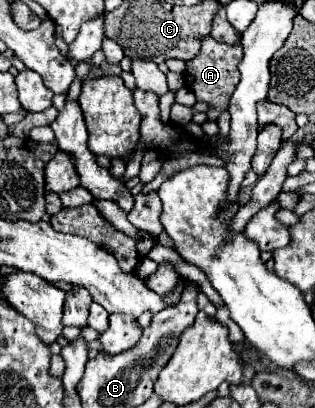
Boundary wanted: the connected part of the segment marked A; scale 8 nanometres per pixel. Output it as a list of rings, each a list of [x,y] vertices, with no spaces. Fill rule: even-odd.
[[[206,36],[196,58],[186,62],[186,86],[196,94],[198,100],[212,104],[212,110],[208,110],[210,120],[216,120],[218,114],[228,108],[228,100],[230,100],[236,84],[240,82],[240,72],[238,72],[240,56],[242,56],[240,46],[216,42],[212,36]]]

